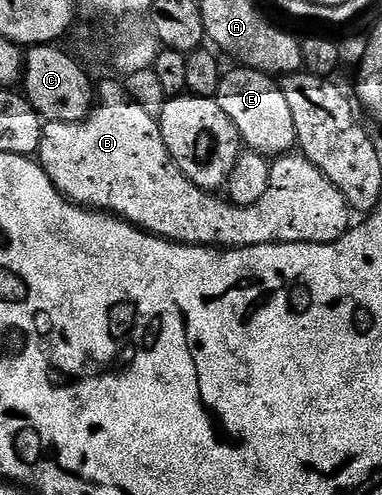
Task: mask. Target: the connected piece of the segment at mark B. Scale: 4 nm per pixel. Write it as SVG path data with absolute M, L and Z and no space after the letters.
M107 80L103 85L101 83L98 85L97 103L91 109L86 120L81 122L57 122L52 120L44 123L37 153L37 163L45 170L45 174L53 182L53 186L57 186L59 193L67 197L72 204L81 204L84 208L94 208L100 212L110 212L112 216L118 216L120 220L125 220L128 224L134 224L135 227L142 228L143 231L149 232L153 236L160 236L163 240L173 240L176 244L218 246L225 249L248 248L249 246L261 246L262 244L328 244L341 239L353 224L353 213L347 207L347 199L343 197L341 190L337 190L337 186L333 186L333 182L329 182L329 178L325 178L325 174L321 174L321 170L317 170L317 166L313 166L313 162L306 160L302 154L288 154L278 157L271 165L269 190L265 190L261 202L257 202L248 208L238 208L236 204L232 204L218 195L203 192L197 186L193 186L193 182L189 182L189 178L185 178L185 174L181 174L179 167L171 160L169 150L165 146L165 138L161 138L158 119L147 114L139 104L135 103L127 95L124 91L124 85L119 80L118 82Z

